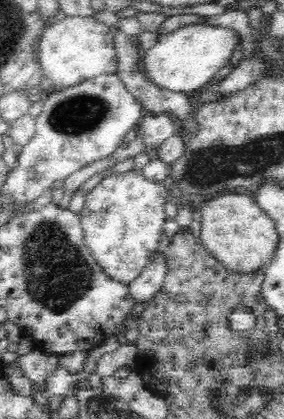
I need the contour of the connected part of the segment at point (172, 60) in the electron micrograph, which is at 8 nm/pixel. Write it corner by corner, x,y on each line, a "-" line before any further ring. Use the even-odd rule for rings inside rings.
198,23
182,26
161,34
158,44
143,54
148,77
156,85
174,92
186,93
204,86
218,70
229,64
234,50
242,44
240,34
234,28

